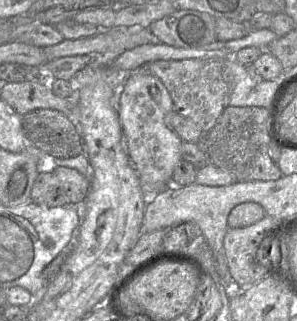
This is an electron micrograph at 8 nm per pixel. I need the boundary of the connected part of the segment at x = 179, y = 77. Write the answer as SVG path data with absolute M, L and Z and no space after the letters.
M226 58L156 60L144 68L167 88L173 110L194 122L204 133L215 125L223 110L229 106L232 88L227 76Z

